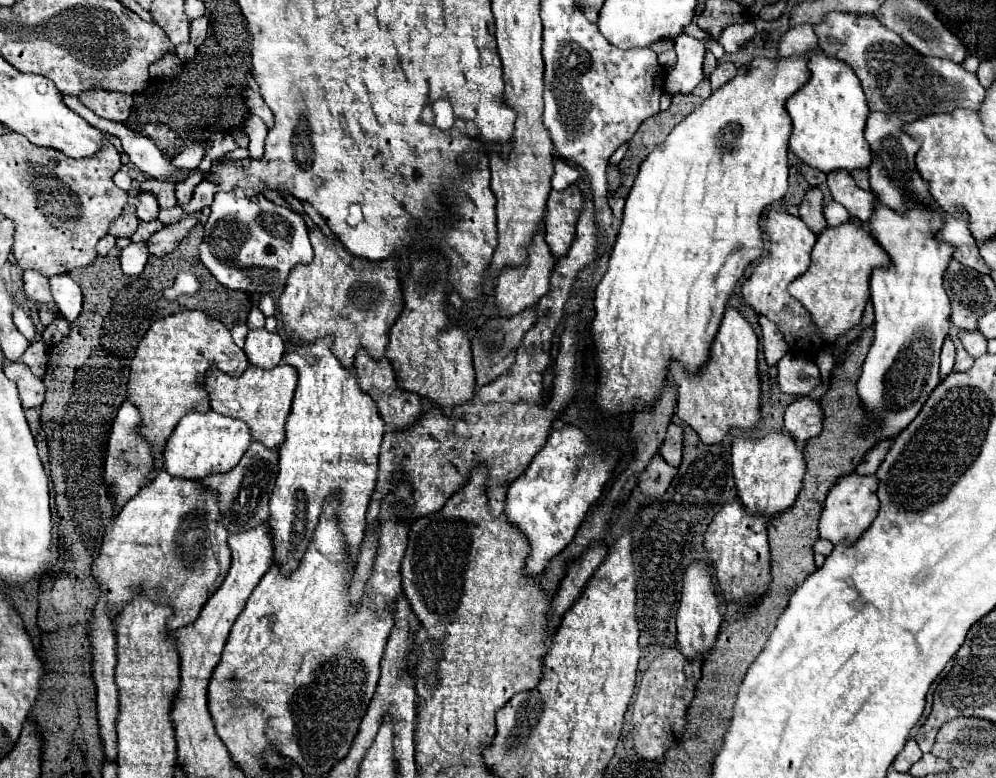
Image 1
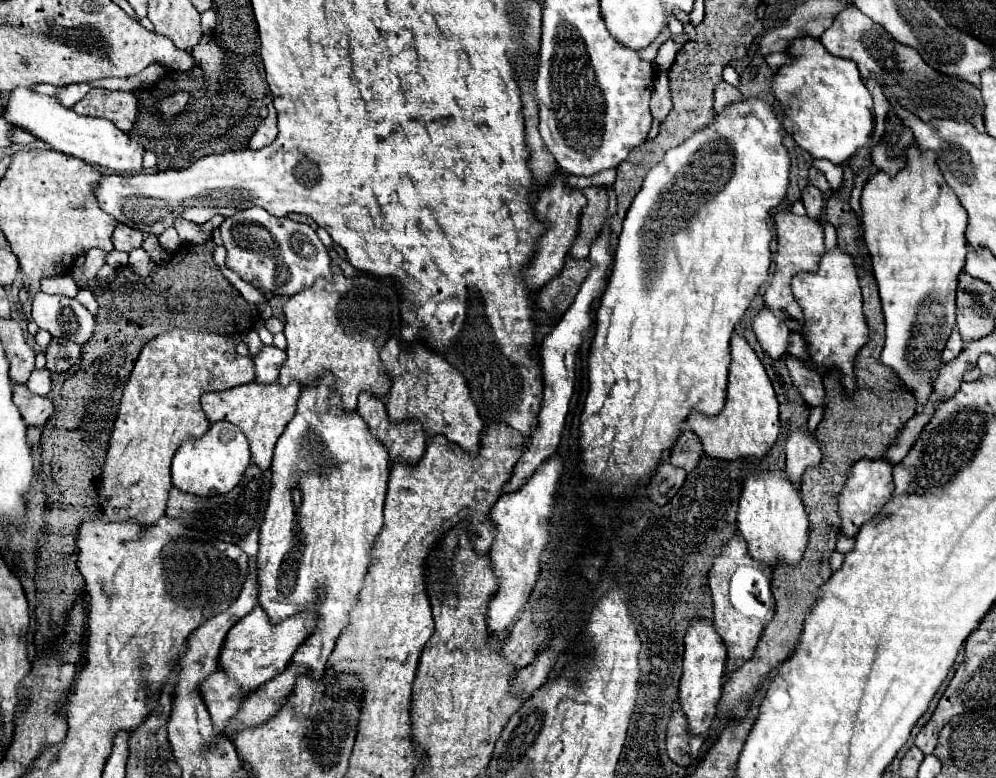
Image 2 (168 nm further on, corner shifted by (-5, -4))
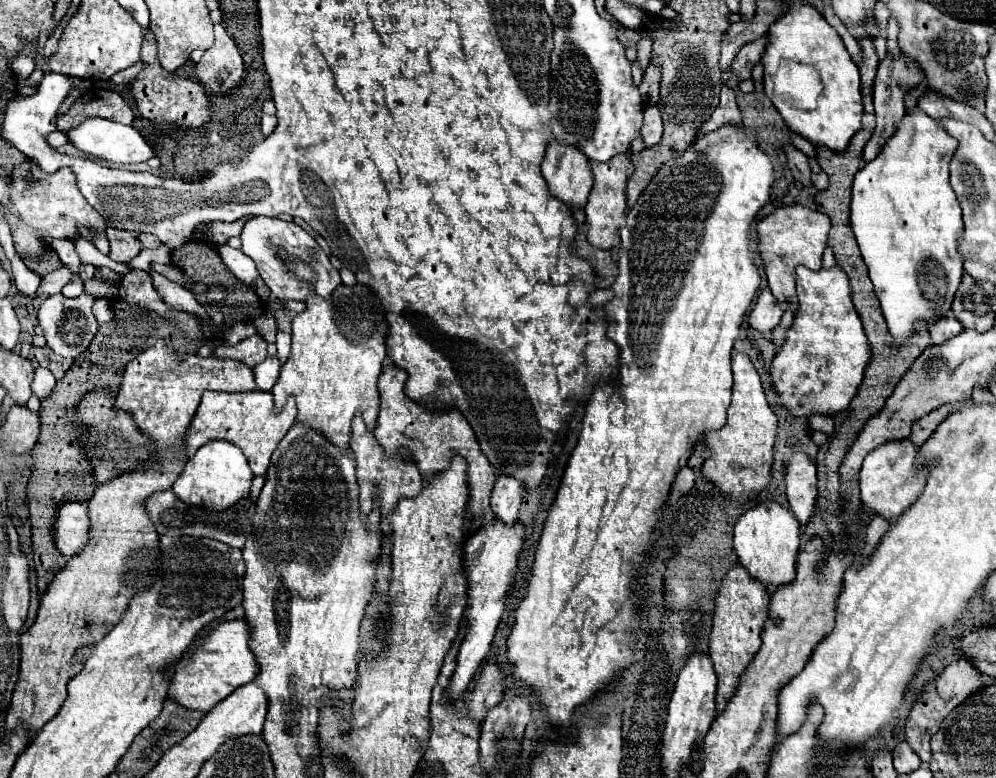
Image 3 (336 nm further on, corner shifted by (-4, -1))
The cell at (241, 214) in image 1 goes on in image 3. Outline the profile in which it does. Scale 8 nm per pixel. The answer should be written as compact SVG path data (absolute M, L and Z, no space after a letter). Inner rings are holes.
M252 216L240 234L240 250L250 256L260 272L260 278L272 290L278 300L304 300L316 290L318 296L330 298L332 290L340 284L338 270L330 264L326 252L318 246L312 234L308 234L296 222L284 222L280 218Z

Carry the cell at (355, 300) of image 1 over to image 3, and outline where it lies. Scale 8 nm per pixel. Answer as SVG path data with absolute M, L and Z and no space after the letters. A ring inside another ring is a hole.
M340 284L334 290L332 298L320 298L318 294L310 294L310 298L306 298L304 304L306 310L296 314L296 318L292 320L292 352L286 364L282 366L278 382L272 388L274 404L276 410L280 410L286 398L294 396L298 404L298 420L312 426L314 430L320 430L332 444L346 448L350 440L350 424L356 412L362 412L366 426L374 430L376 416L380 410L376 382L382 372L382 362L386 358L386 334L390 330L390 324L386 322L382 302L364 284Z

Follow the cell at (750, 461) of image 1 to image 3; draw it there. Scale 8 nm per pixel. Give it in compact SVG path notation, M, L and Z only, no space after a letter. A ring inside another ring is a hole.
M774 500L754 506L740 516L734 526L734 550L740 564L762 584L788 584L796 576L796 556L800 550L800 522L794 512Z

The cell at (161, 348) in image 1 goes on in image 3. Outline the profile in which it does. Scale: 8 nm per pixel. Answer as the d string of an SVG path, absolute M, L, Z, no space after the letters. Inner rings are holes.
M156 340L156 344L154 344L152 348L148 348L148 350L140 352L140 354L138 354L138 356L136 356L136 358L134 358L128 366L126 366L124 380L122 380L120 390L118 390L116 406L118 406L118 410L120 410L120 412L130 414L130 416L134 418L134 422L136 422L136 428L138 428L138 430L140 430L140 432L142 432L142 434L144 434L144 436L152 442L152 446L154 446L154 450L150 452L150 454L152 454L152 458L150 458L150 460L146 460L146 462L142 462L138 468L134 468L134 470L130 470L130 472L126 472L126 474L120 474L120 476L116 476L114 480L108 480L108 482L100 484L100 486L96 488L94 496L90 498L90 502L88 502L88 516L90 516L90 522L92 522L90 544L86 546L86 550L84 550L82 554L78 554L78 556L70 558L70 560L68 560L68 564L66 564L66 566L58 572L58 576L52 580L52 584L48 586L46 594L42 596L42 604L40 604L40 608L38 608L36 622L32 624L32 628L30 628L26 634L22 634L22 640L20 640L20 648L22 648L20 678L18 678L18 682L16 682L16 690L14 690L14 696L12 696L12 704L10 704L10 710L8 710L8 716L6 716L6 726L4 726L4 732L2 732L2 740L4 740L4 742L8 742L10 734L12 734L18 726L24 726L24 730L26 730L28 738L30 738L30 740L34 740L36 732L38 732L38 730L40 730L40 728L42 728L48 720L52 720L52 718L58 714L58 710L62 708L62 702L66 700L66 682L68 682L74 674L78 674L78 672L80 672L80 664L78 664L78 660L76 660L76 658L72 658L72 656L74 656L74 652L76 652L76 648L80 648L80 646L88 646L88 644L92 644L92 642L100 640L100 638L102 638L108 630L112 630L112 628L118 624L118 618L122 618L122 614L124 614L124 610L126 610L126 606L128 606L130 598L132 598L138 590L148 588L148 586L152 584L152 580L154 580L154 576L156 576L156 570L158 570L158 556L160 556L160 552L158 552L158 532L156 532L154 524L150 522L150 514L148 514L148 510L146 510L144 502L146 502L146 498L148 498L150 494L154 494L154 492L170 490L170 488L172 488L172 484L174 484L174 480L176 480L176 478L178 478L178 474L182 472L182 468L184 468L184 464L186 464L186 432L188 432L190 422L192 422L192 418L194 418L194 414L196 414L196 408L198 408L198 404L200 404L200 396L202 396L202 392L204 392L204 390L242 392L242 390L254 390L254 388L256 388L256 382L254 382L254 372L252 372L252 368L248 368L246 364L242 364L242 362L238 362L238 360L230 360L230 358L216 358L216 356L200 358L198 354L184 354L184 356L182 356L182 360L180 360L180 354L178 354L174 348L168 348L166 340Z

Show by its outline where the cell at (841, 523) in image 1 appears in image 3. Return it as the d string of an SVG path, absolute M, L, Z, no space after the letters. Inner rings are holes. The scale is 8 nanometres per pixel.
M894 440L878 446L864 458L858 478L860 478L860 500L866 512L878 514L884 520L892 520L898 518L914 502L914 498L918 498L926 480L926 472L918 470L914 458L916 454L918 448L912 442Z

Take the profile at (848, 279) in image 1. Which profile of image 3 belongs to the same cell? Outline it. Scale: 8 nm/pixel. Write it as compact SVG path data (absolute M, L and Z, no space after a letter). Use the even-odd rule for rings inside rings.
M840 266L810 270L796 268L796 290L800 308L786 342L772 360L772 382L782 404L794 416L836 414L846 410L862 382L864 368L870 360L870 346L862 322L852 304L848 274Z

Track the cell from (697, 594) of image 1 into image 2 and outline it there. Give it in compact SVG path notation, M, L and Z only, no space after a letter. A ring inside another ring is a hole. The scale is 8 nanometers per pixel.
M693 621L685 637L683 677L679 685L679 705L687 717L687 727L691 735L707 735L717 715L717 703L721 699L721 687L725 675L725 661L727 661L727 651L723 649L721 637L715 635L713 625L707 621Z

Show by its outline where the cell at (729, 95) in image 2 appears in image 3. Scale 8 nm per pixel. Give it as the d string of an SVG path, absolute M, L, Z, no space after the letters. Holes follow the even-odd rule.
M722 84L720 104L716 106L710 120L702 124L702 128L698 130L698 136L712 132L712 130L718 130L722 124L742 124L742 114L740 114L740 108L736 104L736 92L732 88L728 88L726 84Z

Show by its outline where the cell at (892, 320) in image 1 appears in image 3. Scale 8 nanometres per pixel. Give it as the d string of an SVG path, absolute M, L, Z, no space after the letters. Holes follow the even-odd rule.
M914 108L902 118L882 152L872 162L864 164L854 176L850 222L894 346L900 346L904 340L912 338L918 332L916 326L920 322L932 324L932 318L926 320L928 312L936 312L936 320L948 316L964 274L964 262L958 250L958 240L964 234L962 210L948 180L948 162L956 146L958 142L936 120Z

